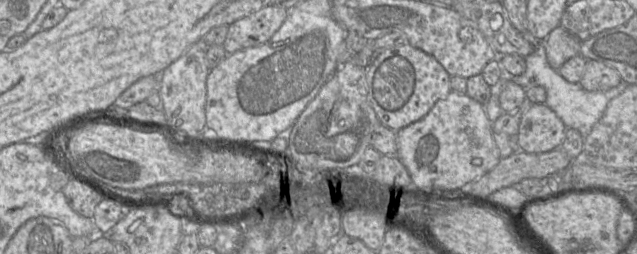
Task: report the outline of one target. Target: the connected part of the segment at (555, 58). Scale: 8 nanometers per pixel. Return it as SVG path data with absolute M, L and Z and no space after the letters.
M561 25L553 29L544 41L548 63L555 70L559 70L569 59L580 55L582 41Z

